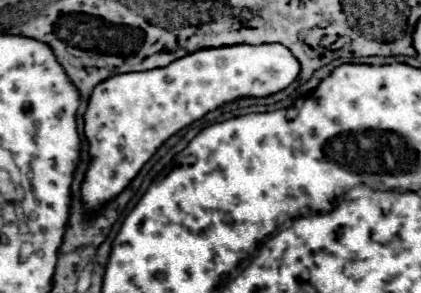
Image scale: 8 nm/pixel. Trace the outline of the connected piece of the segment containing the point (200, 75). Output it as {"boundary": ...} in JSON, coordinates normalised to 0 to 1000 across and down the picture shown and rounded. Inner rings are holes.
{"boundary":[[[627,147],[627,154],[551,154],[518,167],[485,167],[442,188],[432,201],[418,201],[385,235],[356,235],[333,249],[280,249],[247,270],[223,297],[200,386],[200,461],[214,495],[209,509],[214,549],[190,645],[200,720],[209,734],[228,734],[257,686],[280,672],[304,638],[304,625],[328,597],[342,556],[371,522],[371,509],[442,427],[480,406],[489,386],[527,365],[532,352],[575,331],[651,324],[694,290],[708,270],[708,256],[713,256],[713,215],[675,154]]]}

